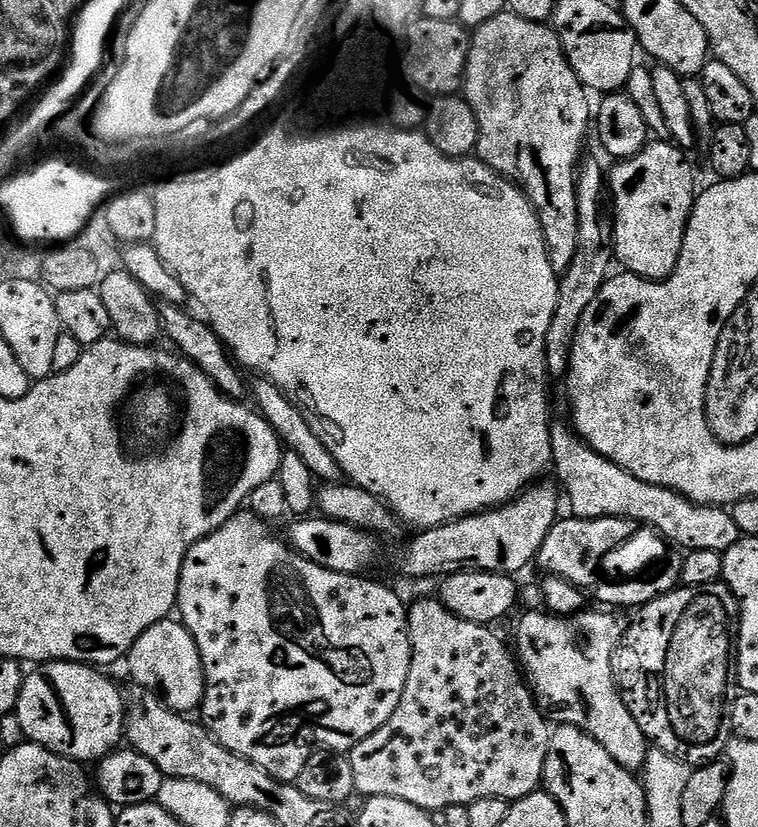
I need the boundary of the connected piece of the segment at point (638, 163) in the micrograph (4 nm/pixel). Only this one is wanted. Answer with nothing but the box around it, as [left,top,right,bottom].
[611,142,698,281]

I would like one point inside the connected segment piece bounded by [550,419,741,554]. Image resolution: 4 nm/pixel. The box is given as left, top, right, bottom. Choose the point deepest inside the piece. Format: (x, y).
(596, 487)

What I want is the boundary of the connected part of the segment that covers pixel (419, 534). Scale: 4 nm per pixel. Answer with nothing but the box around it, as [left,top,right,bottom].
[400,483,561,578]

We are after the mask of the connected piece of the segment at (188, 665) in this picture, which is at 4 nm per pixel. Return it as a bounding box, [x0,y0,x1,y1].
[126,618,204,714]

